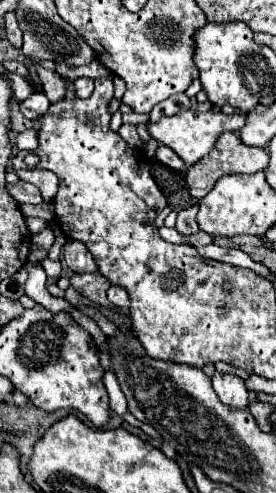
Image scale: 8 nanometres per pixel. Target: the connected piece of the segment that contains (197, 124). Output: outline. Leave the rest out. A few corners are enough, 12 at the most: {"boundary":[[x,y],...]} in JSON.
{"boundary":[[183,110],[147,124],[187,166],[213,150],[245,116]]}

